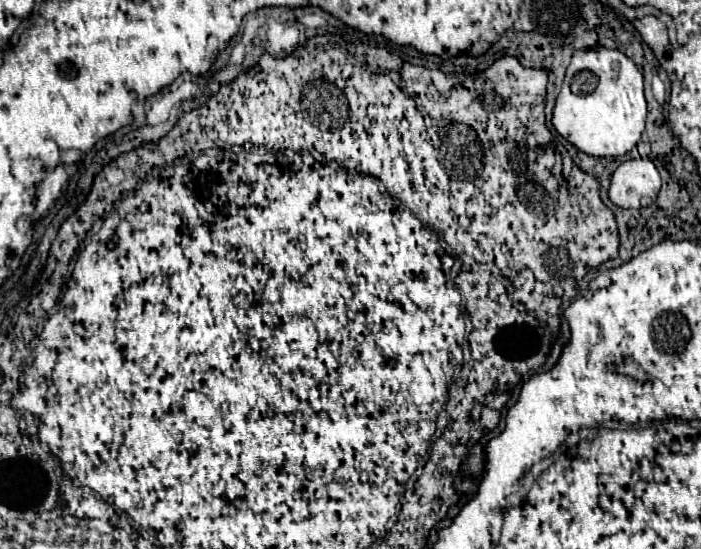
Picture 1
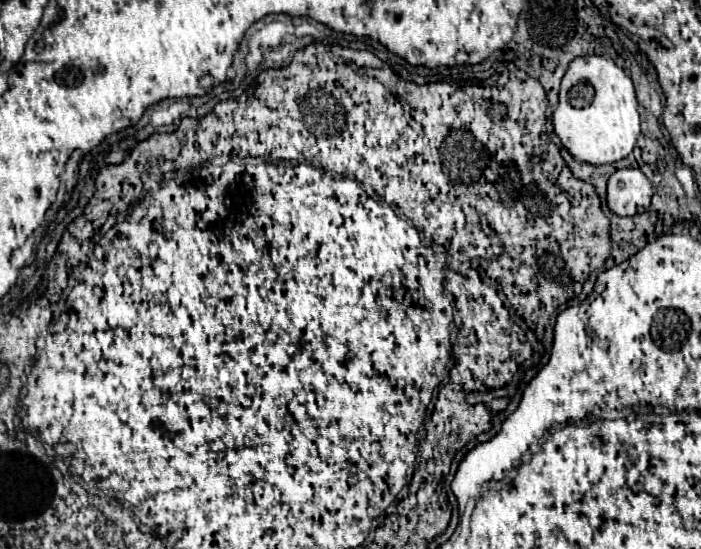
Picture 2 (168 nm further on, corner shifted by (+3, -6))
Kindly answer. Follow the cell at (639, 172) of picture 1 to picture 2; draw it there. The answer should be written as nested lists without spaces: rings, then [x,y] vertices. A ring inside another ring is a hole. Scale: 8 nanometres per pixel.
[[[620,168],[608,180],[608,208],[618,216],[636,216],[648,210],[652,184],[638,168]]]

